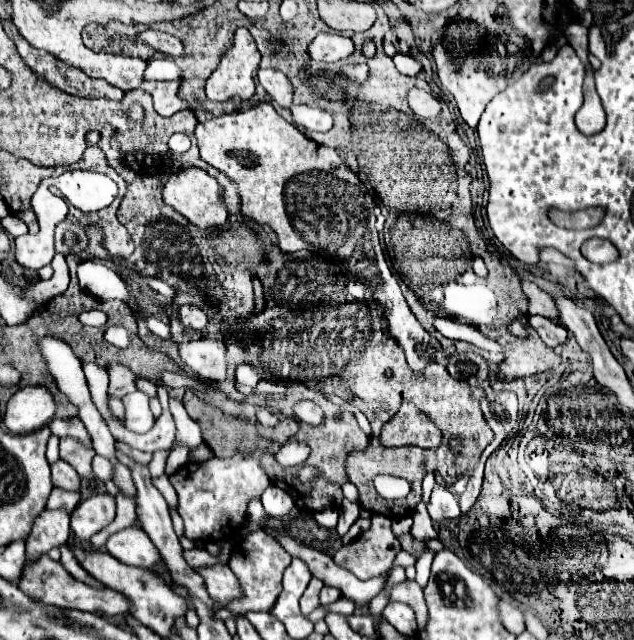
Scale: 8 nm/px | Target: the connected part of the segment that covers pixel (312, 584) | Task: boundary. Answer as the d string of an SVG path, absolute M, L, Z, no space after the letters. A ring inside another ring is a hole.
M319 579L309 581L309 587L305 589L305 593L301 597L301 613L303 615L309 615L313 609L317 609L321 605L321 601L319 601L321 587L323 587L323 581L319 581Z

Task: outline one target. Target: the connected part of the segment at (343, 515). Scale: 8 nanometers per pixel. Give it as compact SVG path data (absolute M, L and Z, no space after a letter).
M343 501L343 507L339 509L339 523L337 523L337 533L343 537L347 531L349 531L349 527L357 521L357 517L359 517L359 505L357 503L351 503L351 501Z

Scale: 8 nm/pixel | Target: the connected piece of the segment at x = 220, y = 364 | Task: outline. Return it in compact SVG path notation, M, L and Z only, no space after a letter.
M213 339L185 341L185 343L177 343L177 349L183 365L199 379L219 383L227 377L223 341L213 341Z

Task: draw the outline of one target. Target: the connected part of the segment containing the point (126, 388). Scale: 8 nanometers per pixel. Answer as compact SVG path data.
M113 363L107 371L109 371L109 391L107 391L109 395L121 399L127 393L135 391L135 377L127 367Z

